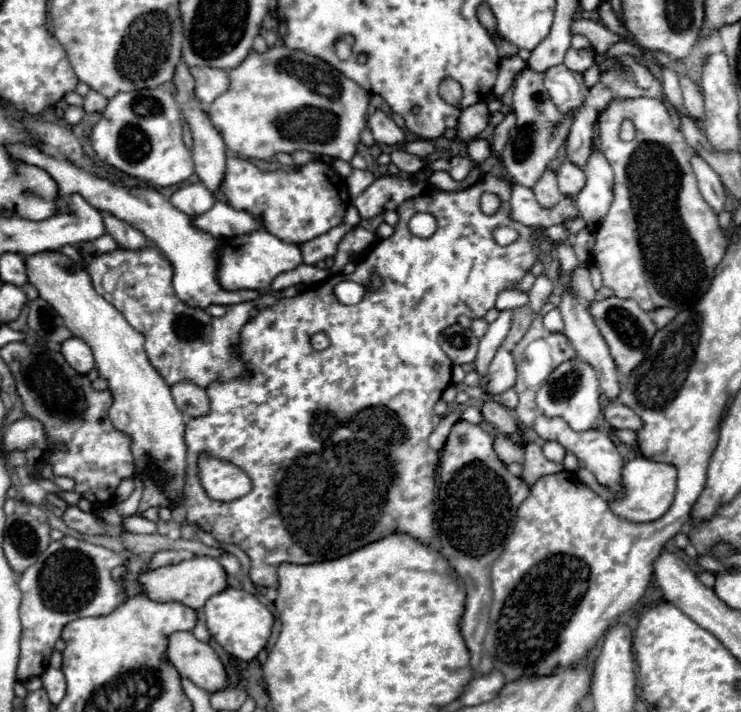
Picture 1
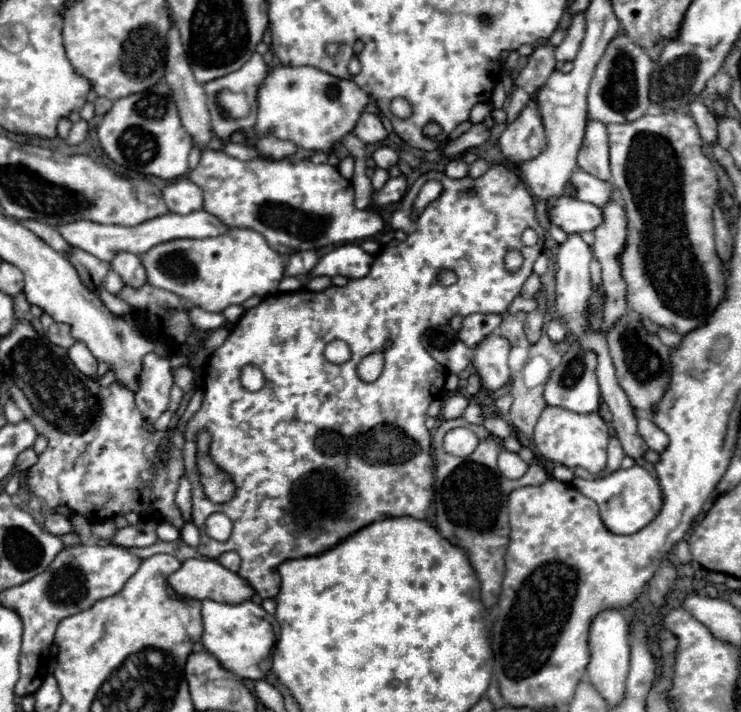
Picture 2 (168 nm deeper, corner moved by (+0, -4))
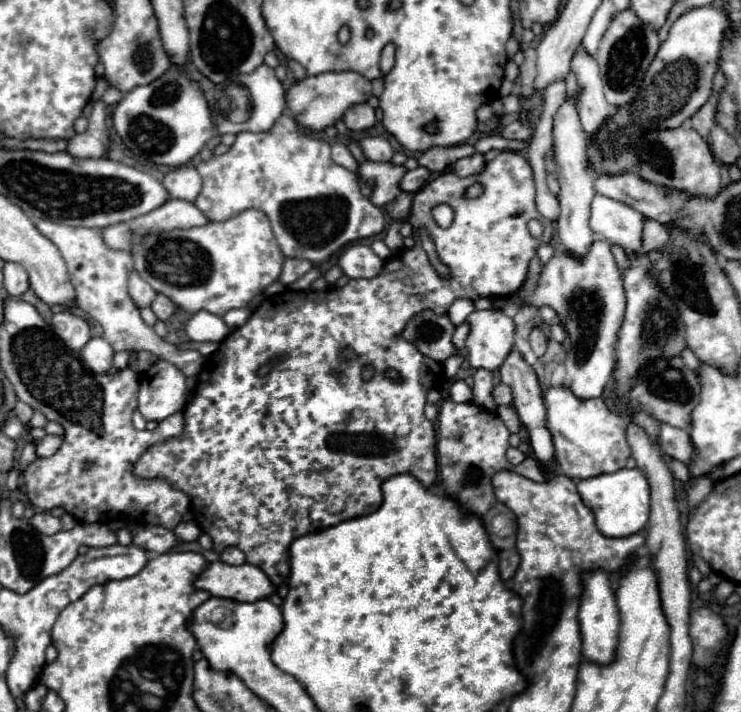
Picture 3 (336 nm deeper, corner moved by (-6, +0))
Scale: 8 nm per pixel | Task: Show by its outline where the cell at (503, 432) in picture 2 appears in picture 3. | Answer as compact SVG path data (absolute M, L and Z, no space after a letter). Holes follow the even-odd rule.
M476 370L474 374L474 404L486 408L486 410L496 410L496 402L492 396L494 384L492 384L492 372L490 370Z

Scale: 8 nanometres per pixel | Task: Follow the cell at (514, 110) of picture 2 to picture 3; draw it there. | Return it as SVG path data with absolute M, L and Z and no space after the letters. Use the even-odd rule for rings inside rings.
M526 48L524 50L524 64L520 66L520 96L522 98L532 98L534 96L534 80L536 80L536 50L534 48Z

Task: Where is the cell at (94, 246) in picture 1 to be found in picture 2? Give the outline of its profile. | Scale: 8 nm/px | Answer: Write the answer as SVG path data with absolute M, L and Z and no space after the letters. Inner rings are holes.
M22 220L22 224L26 226L26 228L30 228L36 236L40 236L46 244L50 244L54 250L58 250L58 252L68 252L68 242L60 236L60 232L56 230L56 228L52 228L52 226L48 226L48 224L42 224L42 222L38 222L38 220Z

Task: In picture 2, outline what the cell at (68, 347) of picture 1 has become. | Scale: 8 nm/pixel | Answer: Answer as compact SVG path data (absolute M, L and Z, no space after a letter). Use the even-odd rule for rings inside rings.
M76 342L70 350L68 350L70 360L74 362L74 366L84 372L86 376L96 376L96 368L98 368L98 360L92 356L92 352L88 350L88 346L84 342Z

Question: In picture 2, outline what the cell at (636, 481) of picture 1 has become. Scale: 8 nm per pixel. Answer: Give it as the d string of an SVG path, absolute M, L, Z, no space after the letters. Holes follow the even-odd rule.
M634 464L628 470L616 470L610 476L602 476L602 478L590 478L590 480L574 478L572 486L576 486L580 494L588 496L598 504L600 518L604 520L606 528L612 534L634 534L642 530L646 524L650 524L656 518L662 506L662 492L658 480L652 478L650 472L638 464Z

